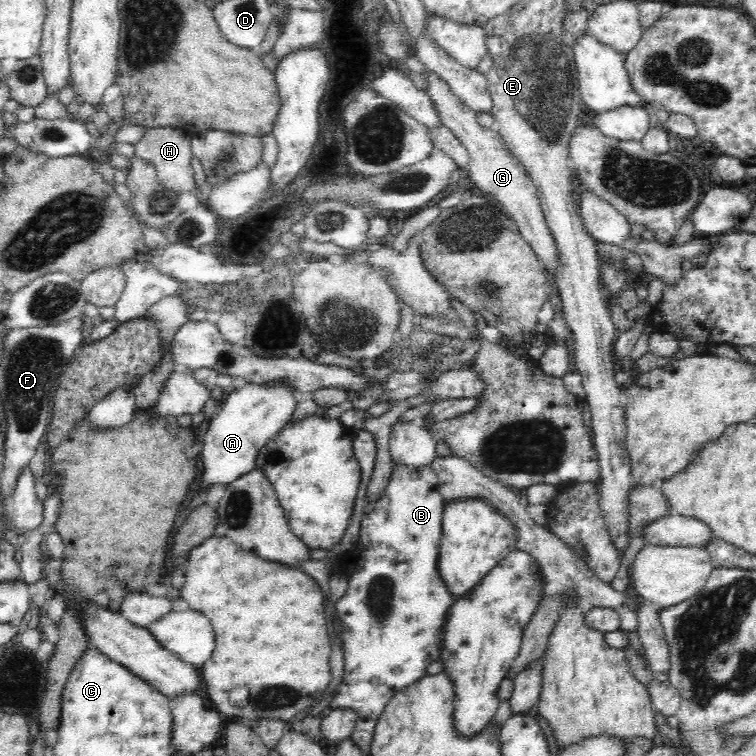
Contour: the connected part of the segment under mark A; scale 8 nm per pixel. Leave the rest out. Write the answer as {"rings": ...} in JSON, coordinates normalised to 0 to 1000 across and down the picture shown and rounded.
{"rings":[[[325,507],[319,515],[306,515],[292,525],[286,548],[274,557],[276,566],[270,575],[269,593],[265,598],[267,606],[267,640],[265,646],[278,643],[302,643],[315,631],[327,628],[336,620],[336,608],[340,597],[349,590],[357,579],[362,579],[381,556],[386,553],[386,545],[392,541],[393,529],[389,519],[378,509],[339,509]]]}

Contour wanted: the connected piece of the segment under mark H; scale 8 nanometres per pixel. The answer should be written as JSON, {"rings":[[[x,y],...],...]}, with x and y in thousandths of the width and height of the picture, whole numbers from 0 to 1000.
{"rings":[[[208,168],[193,171],[185,187],[179,190],[179,208],[193,213],[206,224],[208,238],[218,246],[221,253],[235,257],[257,254],[259,241],[254,226],[253,183],[243,177],[241,171],[229,168]]]}

